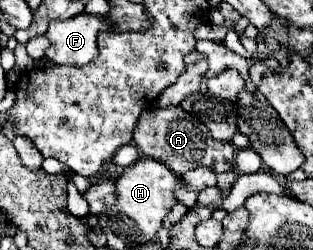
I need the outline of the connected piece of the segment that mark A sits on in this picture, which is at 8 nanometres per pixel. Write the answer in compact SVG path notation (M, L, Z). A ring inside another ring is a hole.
M180 106L144 110L134 128L134 144L140 154L166 164L176 176L182 176L198 166L216 168L216 172L228 172L234 168L234 146L230 142L214 140L210 130Z

